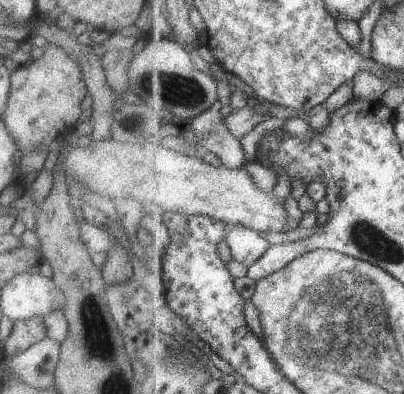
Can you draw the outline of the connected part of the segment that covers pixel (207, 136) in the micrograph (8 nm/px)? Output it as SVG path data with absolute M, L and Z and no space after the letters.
M217 101L209 110L193 119L194 141L203 151L213 152L222 164L236 169L247 162L241 139L235 136L221 117L222 104Z

